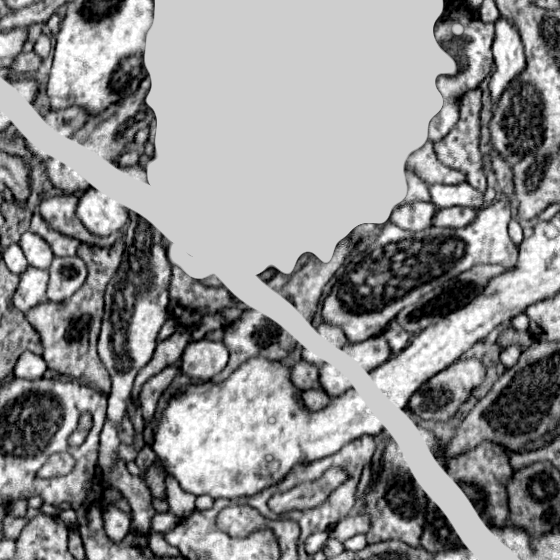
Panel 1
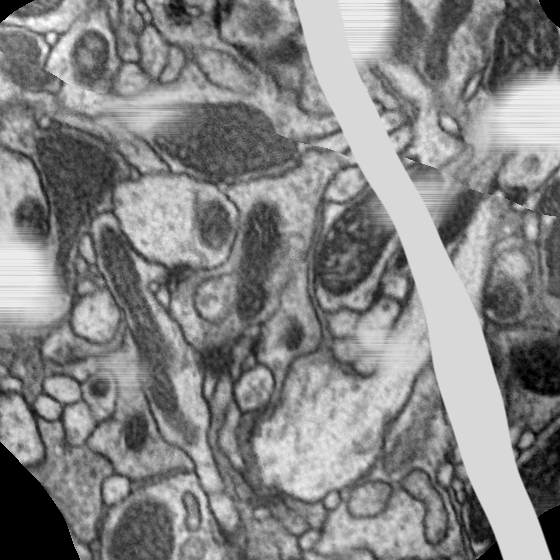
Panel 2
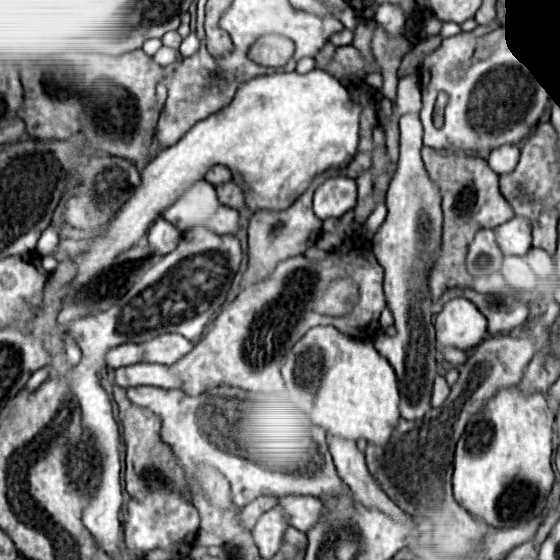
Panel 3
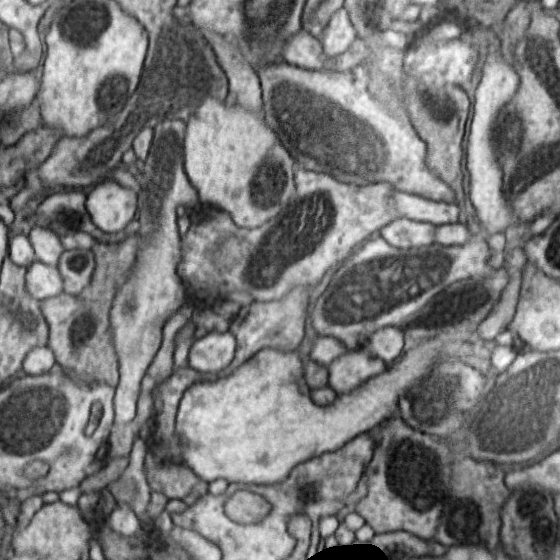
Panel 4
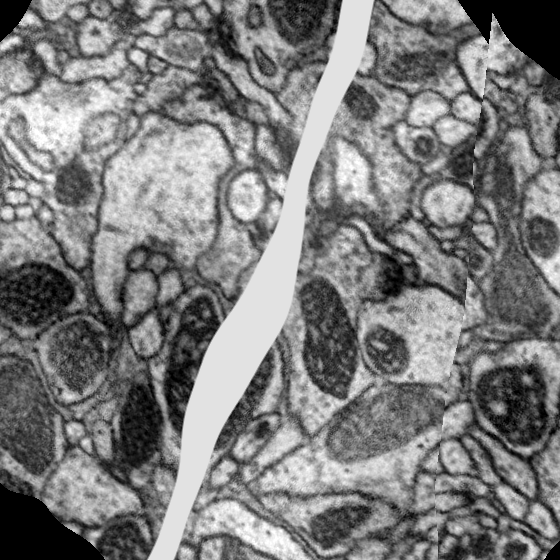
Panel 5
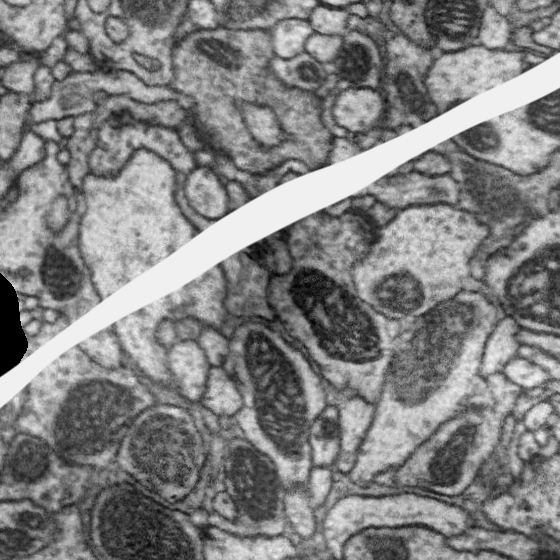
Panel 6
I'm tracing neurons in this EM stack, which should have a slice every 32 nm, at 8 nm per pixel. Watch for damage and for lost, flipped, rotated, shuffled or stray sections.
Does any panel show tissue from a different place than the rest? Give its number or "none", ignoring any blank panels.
none

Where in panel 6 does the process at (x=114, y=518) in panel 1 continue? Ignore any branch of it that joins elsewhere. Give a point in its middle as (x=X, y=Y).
(x=42, y=79)

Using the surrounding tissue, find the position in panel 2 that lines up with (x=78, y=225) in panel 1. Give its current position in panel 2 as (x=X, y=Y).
(x=83, y=343)

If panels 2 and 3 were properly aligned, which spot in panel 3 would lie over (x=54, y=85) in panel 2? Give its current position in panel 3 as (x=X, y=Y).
(x=401, y=555)

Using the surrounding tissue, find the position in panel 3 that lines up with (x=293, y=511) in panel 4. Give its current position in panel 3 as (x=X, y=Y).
(x=226, y=55)

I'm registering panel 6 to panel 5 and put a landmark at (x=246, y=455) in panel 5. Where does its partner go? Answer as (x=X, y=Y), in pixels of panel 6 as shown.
(x=331, y=453)

